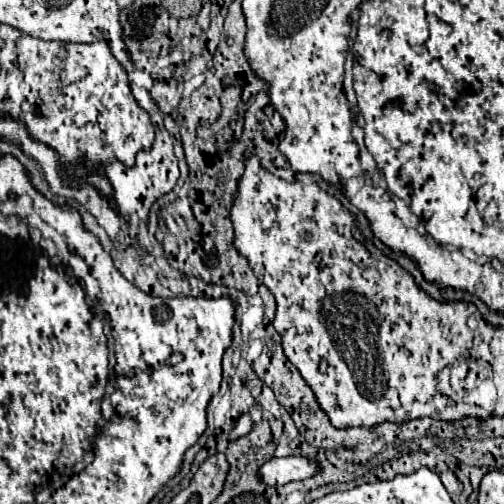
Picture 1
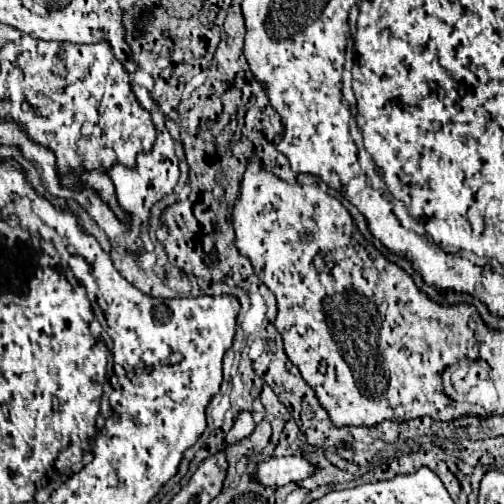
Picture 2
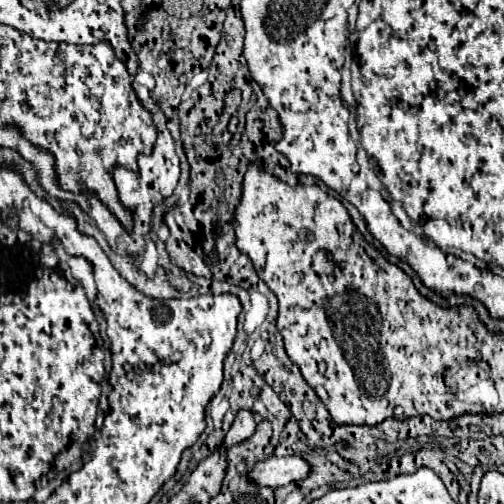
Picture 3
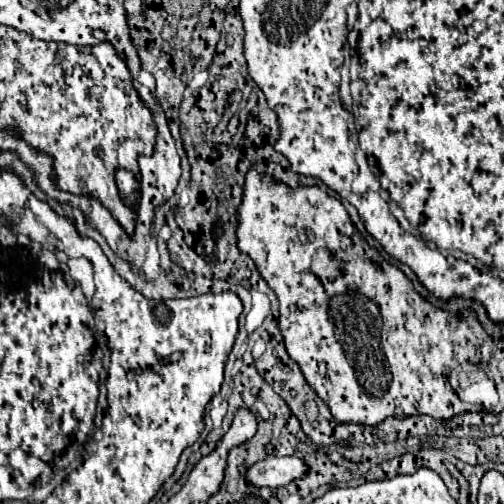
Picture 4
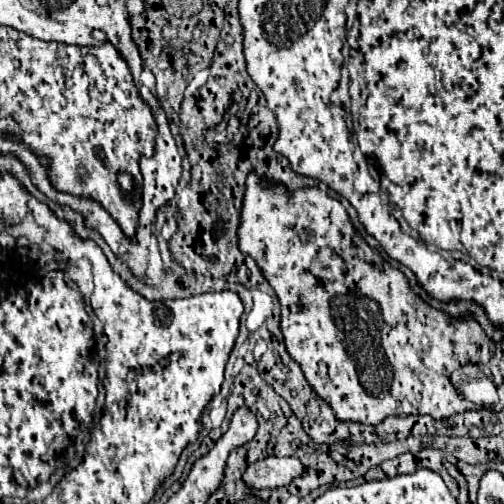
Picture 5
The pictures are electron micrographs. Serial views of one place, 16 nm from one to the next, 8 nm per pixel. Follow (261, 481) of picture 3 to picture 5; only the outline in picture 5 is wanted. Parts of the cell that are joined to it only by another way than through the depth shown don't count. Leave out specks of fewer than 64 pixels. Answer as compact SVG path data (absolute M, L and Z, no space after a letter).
M268 456L264 460L258 460L246 468L242 474L242 480L248 488L280 488L286 486L292 478L300 476L304 472L300 460L296 458L278 458Z

